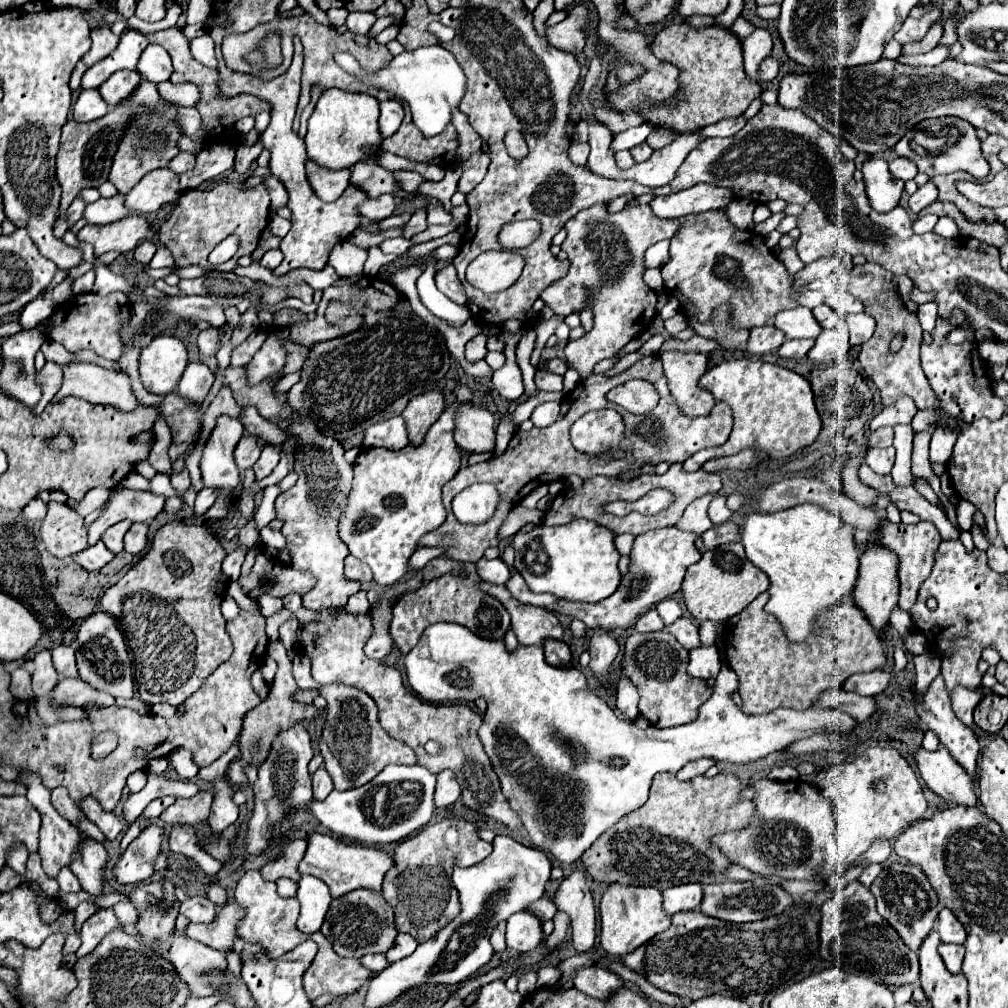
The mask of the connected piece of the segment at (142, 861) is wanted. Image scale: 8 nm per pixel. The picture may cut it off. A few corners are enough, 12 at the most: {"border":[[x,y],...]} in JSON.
{"border":[[149,826],[115,864],[119,884],[153,876],[163,830]]}

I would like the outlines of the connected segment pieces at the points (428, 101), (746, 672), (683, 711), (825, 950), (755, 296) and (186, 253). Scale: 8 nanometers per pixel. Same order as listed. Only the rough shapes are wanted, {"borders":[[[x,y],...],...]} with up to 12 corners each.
{"borders":[[[441,44],[403,52],[377,74],[335,60],[409,104],[423,136],[439,134],[465,94],[465,74]],[[759,594],[723,628],[745,714],[805,710],[883,668],[853,596],[789,642]],[[665,630],[631,632],[621,670],[657,728],[695,720],[711,696]],[[849,882],[821,906],[819,954],[887,986],[919,958]],[[689,214],[661,272],[685,316],[753,328],[797,306],[763,236]],[[263,184],[185,190],[159,241],[178,266],[241,236],[257,248],[269,220]]]}

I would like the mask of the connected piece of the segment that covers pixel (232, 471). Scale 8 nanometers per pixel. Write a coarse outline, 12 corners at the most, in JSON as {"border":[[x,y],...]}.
{"border":[[221,416],[201,456],[203,484],[217,488],[204,519],[223,520],[233,504],[239,468],[233,448],[243,436]]}

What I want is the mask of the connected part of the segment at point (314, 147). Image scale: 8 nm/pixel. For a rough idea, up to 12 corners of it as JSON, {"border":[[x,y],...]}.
{"border":[[325,90],[307,158],[329,170],[377,158],[379,102]]}

